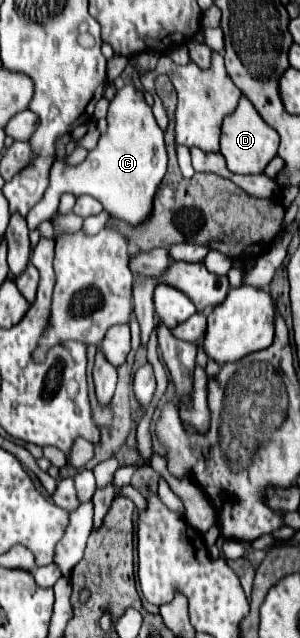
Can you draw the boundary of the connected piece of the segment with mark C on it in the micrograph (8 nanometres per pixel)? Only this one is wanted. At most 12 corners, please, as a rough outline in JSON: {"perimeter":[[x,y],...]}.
{"perimeter":[[117,90],[107,132],[77,166],[55,160],[29,230],[89,194],[147,220],[167,150],[143,92]]}

